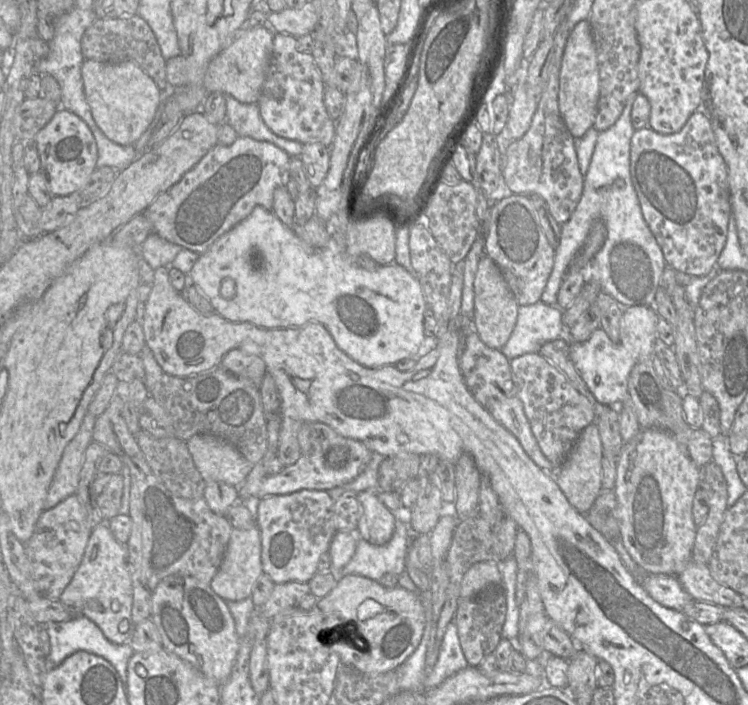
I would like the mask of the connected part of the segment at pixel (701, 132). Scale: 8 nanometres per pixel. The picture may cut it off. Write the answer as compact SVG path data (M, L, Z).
M694 112L688 118L682 129L673 134L660 134L649 127L636 130L633 133L630 144L630 175L632 184L637 193L641 211L645 222L660 246L667 266L677 272L683 272L691 276L707 275L716 266L717 259L725 245L728 229L728 220L731 211L729 187L727 181L727 167L719 153L716 137L708 117L700 112Z

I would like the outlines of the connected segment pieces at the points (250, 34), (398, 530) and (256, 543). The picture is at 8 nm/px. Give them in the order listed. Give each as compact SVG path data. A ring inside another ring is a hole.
M243 26L229 44L208 65L204 86L209 93L221 92L244 104L257 103L268 71L275 32L266 27Z
M396 519L393 536L384 545L372 545L357 537L355 554L338 573L339 578L355 574L379 581L387 573L398 576L406 570L406 557L413 536L408 524Z
M259 528L232 529L222 564L210 582L212 590L224 601L241 601L252 596L253 587L262 575L261 534Z

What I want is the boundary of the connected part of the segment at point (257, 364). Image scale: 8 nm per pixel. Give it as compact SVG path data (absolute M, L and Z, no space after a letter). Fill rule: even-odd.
M240 348L229 350L223 356L220 365L228 372L249 379L258 386L266 374L264 360L259 355L245 353Z

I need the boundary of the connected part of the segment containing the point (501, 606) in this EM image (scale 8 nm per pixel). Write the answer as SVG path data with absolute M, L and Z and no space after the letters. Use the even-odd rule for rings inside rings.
M501 585L489 586L471 598L459 599L454 622L465 659L469 666L479 666L485 656L495 651L502 638L506 618L506 595Z

